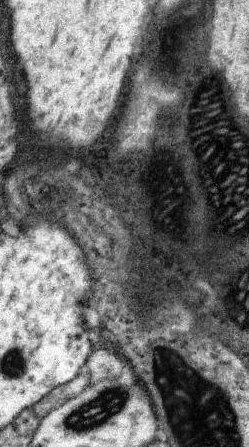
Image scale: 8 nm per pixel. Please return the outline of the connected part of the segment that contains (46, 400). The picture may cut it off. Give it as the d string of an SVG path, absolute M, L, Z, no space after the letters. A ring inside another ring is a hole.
M80 372L74 380L58 386L50 394L46 394L38 404L35 404L32 408L34 414L36 414L38 420L42 420L44 416L48 416L55 408L60 408L68 400L80 396L82 391L90 384L90 375Z

